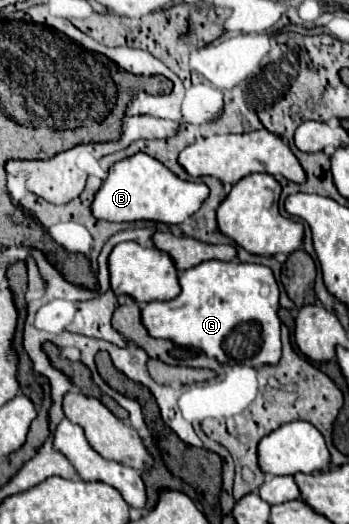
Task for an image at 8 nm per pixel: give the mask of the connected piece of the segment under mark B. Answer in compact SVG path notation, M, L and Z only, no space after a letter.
M138 152L130 158L116 162L108 170L108 178L94 196L92 214L98 220L108 220L108 222L152 220L164 224L180 224L202 206L208 194L210 190L204 182L180 180L172 170L162 166L162 162L150 158L146 152Z

